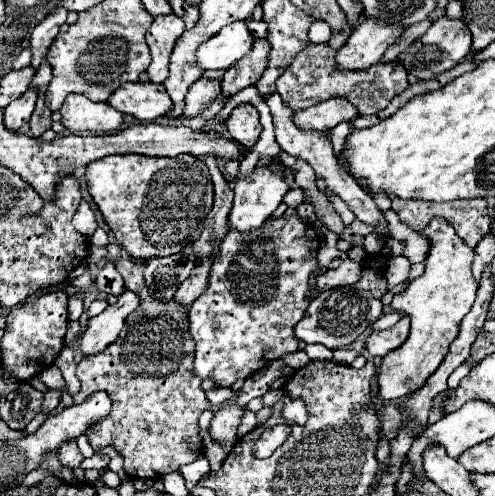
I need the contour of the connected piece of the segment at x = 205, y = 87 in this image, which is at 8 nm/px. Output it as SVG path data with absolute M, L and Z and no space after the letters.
M199 78L187 92L185 96L185 118L193 118L197 116L201 110L205 110L211 100L221 92L221 82L219 80L205 80Z

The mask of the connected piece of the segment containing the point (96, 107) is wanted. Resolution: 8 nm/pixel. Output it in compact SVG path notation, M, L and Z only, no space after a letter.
M69 94L61 106L61 122L71 132L115 132L123 124L123 114L107 102L93 102L83 94Z

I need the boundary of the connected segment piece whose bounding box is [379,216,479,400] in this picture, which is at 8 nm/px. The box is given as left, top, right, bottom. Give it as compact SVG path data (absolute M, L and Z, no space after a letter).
M435 216L419 234L429 240L429 252L423 262L425 274L415 278L403 294L397 294L391 300L393 310L401 310L411 318L411 332L403 346L383 358L379 370L379 398L383 400L405 398L427 382L447 356L451 342L457 338L459 324L471 310L479 286L471 272L475 252L457 236L447 220Z

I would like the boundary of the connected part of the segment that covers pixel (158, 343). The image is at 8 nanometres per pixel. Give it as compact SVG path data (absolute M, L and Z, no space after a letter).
M121 260L117 262L117 270L125 280L125 288L131 292L139 292L141 304L129 316L123 332L113 344L109 344L99 354L85 356L77 364L77 378L81 382L81 390L73 396L73 400L81 402L91 392L105 390L113 400L113 408L109 416L99 424L95 424L95 428L87 434L95 454L101 454L107 446L111 446L123 456L125 472L131 480L161 478L201 456L203 444L199 438L199 416L203 410L211 408L211 402L207 400L201 388L201 378L181 368L181 362L193 362L193 350L195 350L195 342L191 340L189 328L187 328L187 308L179 308L175 302L165 304L155 300L151 290L143 282L143 264L133 260Z

